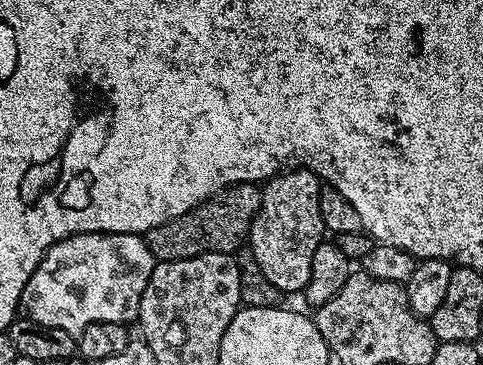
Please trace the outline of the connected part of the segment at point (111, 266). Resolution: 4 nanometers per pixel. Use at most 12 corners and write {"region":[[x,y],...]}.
{"region":[[138,234],[50,246],[26,317],[131,324],[157,260]]}

